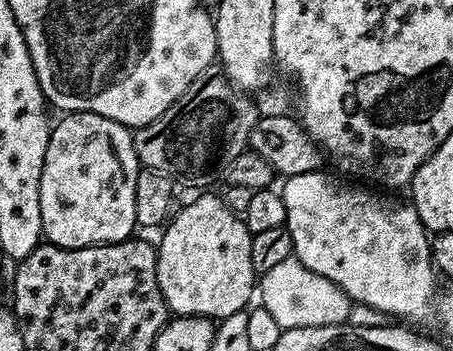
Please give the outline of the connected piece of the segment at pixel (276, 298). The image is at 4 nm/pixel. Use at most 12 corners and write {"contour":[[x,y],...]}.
{"contour":[[294,256],[259,275],[281,330],[338,326],[352,299]]}

